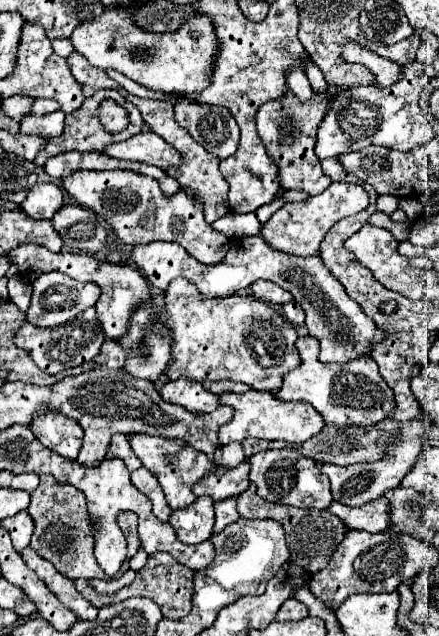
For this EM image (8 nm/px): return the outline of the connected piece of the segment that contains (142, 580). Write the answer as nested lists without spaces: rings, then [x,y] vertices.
[[[156,552],[156,554],[150,554],[148,564],[146,564],[142,570],[136,572],[134,581],[120,590],[118,594],[100,596],[100,594],[96,594],[96,592],[88,586],[88,580],[74,580],[74,586],[76,586],[76,590],[78,590],[92,606],[96,606],[98,610],[104,608],[104,606],[110,606],[110,604],[116,604],[116,602],[122,602],[128,598],[146,597],[154,600],[154,602],[160,606],[164,618],[178,620],[178,618],[184,618],[184,616],[190,612],[190,608],[192,608],[192,604],[190,604],[190,602],[192,602],[192,594],[194,594],[194,590],[192,590],[192,576],[194,576],[194,572],[192,572],[190,568],[186,568],[184,564],[176,562],[170,554],[166,554],[166,552]]]

